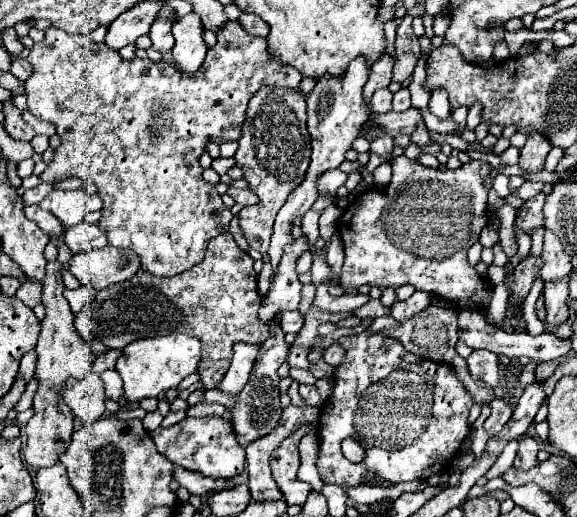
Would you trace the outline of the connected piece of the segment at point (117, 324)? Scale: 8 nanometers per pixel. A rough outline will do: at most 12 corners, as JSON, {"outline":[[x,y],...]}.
{"outline":[[222,233],[180,275],[140,269],[76,315],[110,349],[198,337],[214,389],[260,343],[252,257]]}

